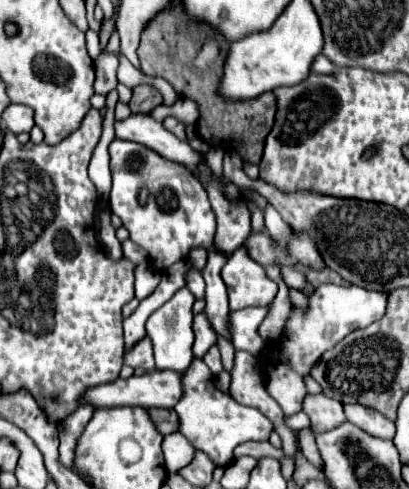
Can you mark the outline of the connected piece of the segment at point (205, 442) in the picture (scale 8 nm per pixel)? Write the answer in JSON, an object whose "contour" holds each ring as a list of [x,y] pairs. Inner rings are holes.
{"contour":[[[194,359],[184,375],[184,397],[176,403],[174,411],[180,417],[180,433],[202,453],[206,453],[214,465],[226,467],[234,461],[234,447],[246,441],[268,441],[272,423],[258,409],[246,407],[234,397],[214,387],[214,375],[202,359]]]}

